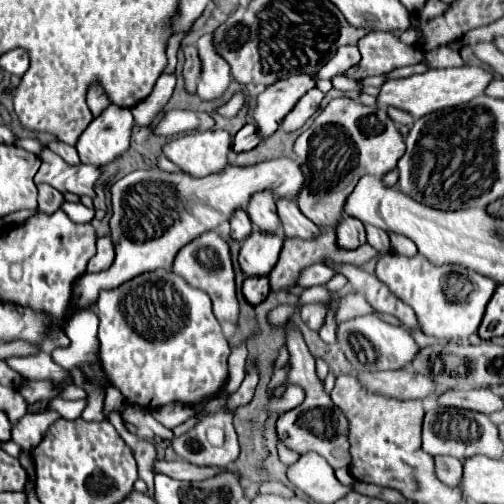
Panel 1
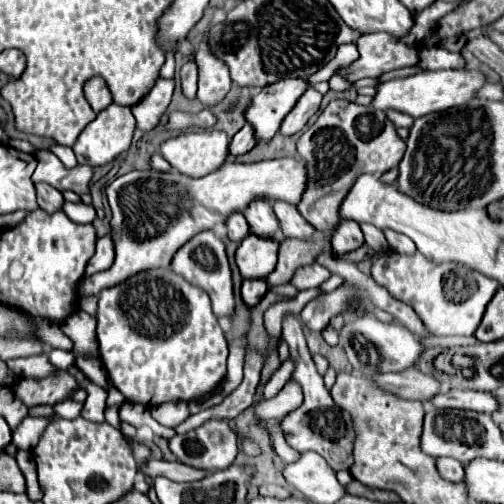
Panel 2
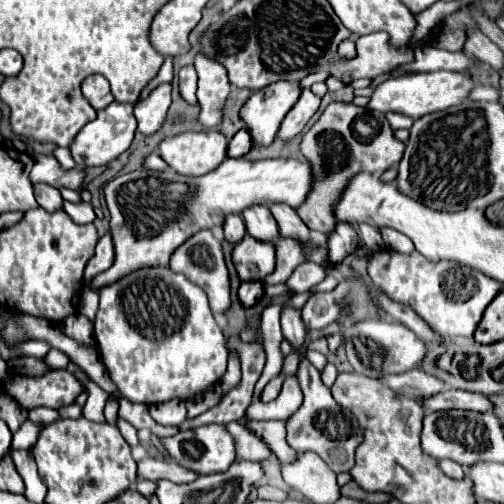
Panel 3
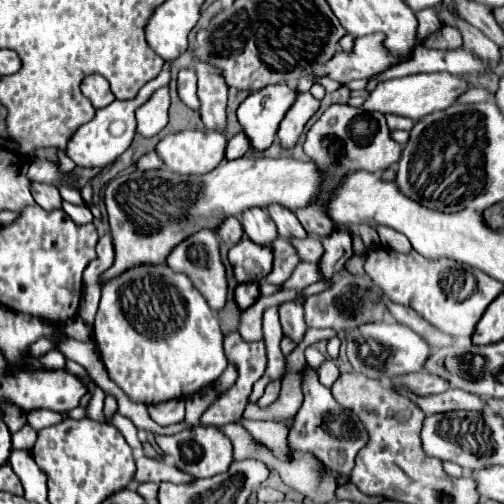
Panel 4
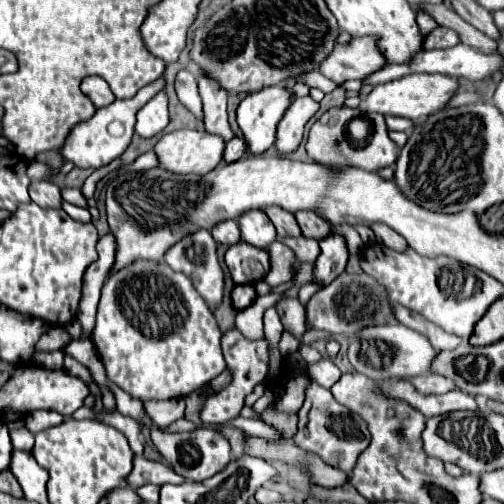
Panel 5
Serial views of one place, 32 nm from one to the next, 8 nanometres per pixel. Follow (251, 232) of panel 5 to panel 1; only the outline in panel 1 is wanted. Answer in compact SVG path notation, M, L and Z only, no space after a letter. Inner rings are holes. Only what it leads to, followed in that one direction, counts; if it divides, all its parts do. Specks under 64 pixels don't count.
M270 190L256 192L250 198L248 214L252 216L252 224L262 232L278 232L280 230L280 216L276 210L276 198Z

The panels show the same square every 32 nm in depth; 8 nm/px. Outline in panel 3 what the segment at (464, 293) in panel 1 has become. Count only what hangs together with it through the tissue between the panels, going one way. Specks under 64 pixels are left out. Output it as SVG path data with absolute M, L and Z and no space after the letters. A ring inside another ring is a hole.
M392 250L374 252L368 274L392 300L408 304L440 336L472 336L482 312L502 290L502 284L456 262L430 262L420 252L398 254Z

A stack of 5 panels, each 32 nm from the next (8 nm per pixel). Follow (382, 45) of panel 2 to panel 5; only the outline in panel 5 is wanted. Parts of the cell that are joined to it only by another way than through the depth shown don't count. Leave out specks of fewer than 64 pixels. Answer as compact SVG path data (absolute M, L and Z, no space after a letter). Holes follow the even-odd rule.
M374 36L352 38L350 46L336 44L332 56L320 66L322 74L342 84L346 80L364 80L386 64Z

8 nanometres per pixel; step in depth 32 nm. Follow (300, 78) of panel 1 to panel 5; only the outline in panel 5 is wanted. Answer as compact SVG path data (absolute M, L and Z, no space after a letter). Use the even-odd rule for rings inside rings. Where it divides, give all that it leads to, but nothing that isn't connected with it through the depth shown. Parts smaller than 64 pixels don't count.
M268 86L260 92L252 92L248 94L240 106L238 106L238 124L242 130L242 136L248 144L248 152L250 154L264 154L276 140L276 126L282 120L284 112L288 110L292 102L292 92L290 88L284 86Z

